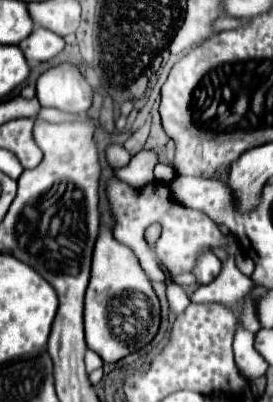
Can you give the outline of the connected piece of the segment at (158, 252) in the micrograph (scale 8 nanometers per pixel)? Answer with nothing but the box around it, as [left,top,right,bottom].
[106,177,230,281]

